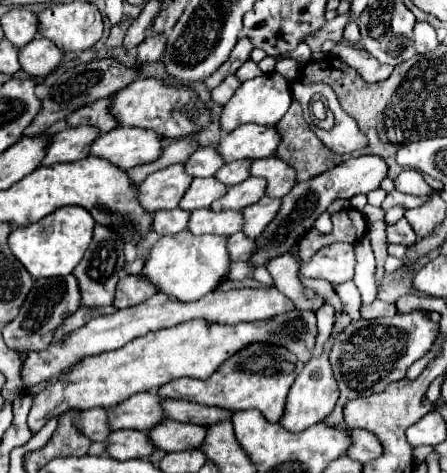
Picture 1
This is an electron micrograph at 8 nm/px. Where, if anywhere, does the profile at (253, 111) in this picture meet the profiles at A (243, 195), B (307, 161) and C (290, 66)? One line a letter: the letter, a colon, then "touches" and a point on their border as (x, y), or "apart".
A: apart
B: touches (285, 113)
C: touches (283, 76)

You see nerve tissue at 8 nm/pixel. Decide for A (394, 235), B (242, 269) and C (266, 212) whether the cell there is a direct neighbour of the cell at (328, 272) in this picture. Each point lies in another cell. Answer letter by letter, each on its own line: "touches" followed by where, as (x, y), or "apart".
A: apart
B: apart
C: apart

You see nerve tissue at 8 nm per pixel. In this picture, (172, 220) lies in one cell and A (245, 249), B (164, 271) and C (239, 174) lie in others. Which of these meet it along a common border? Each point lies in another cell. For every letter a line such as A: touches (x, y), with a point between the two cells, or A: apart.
A: apart
B: touches (175, 233)
C: apart

